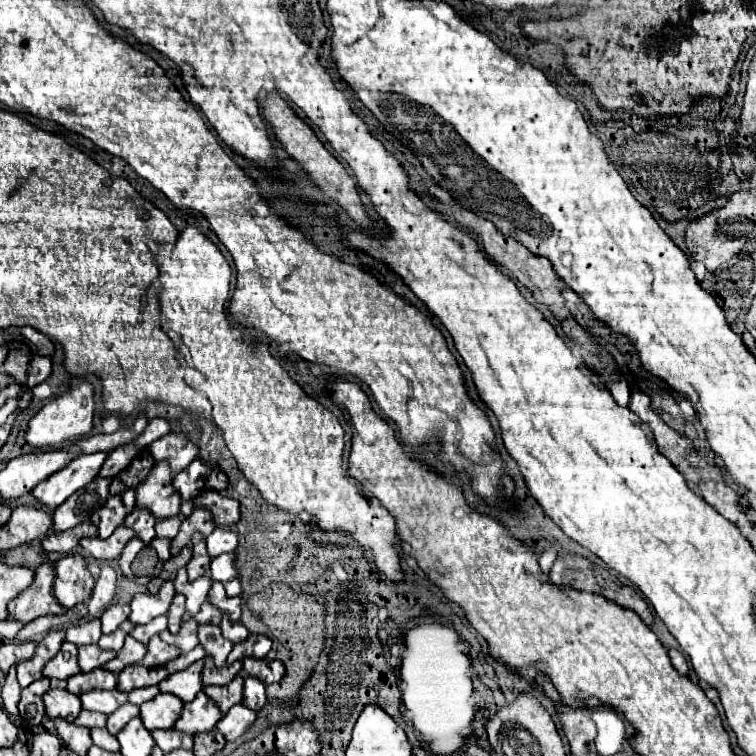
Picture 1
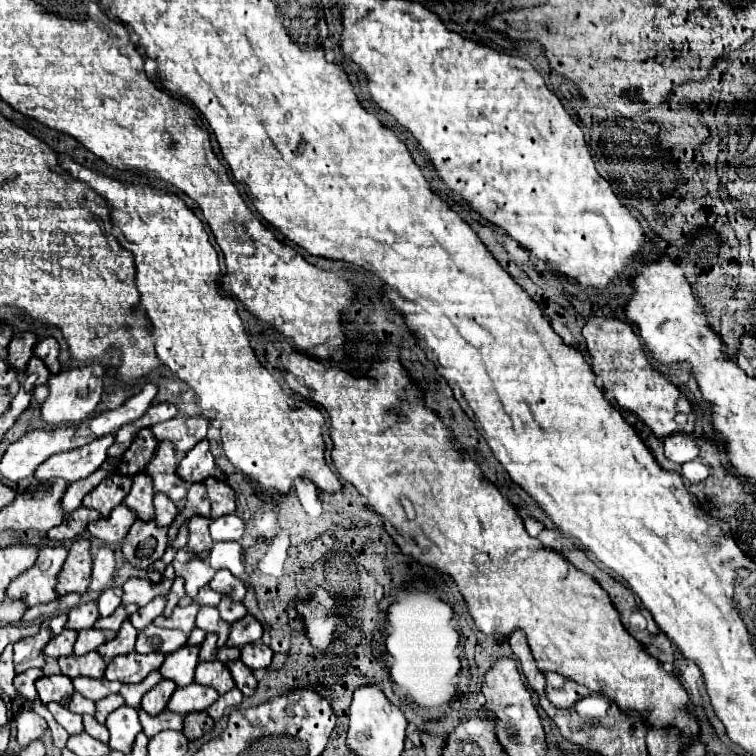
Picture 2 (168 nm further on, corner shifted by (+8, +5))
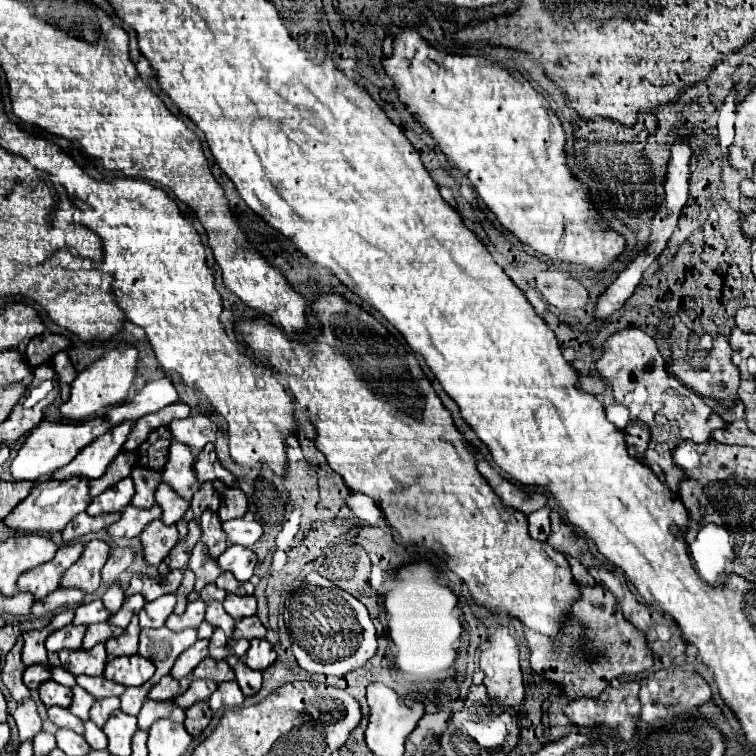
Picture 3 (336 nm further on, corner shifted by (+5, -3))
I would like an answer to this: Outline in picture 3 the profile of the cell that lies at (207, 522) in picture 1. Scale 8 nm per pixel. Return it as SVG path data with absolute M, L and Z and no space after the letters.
M205 482L195 494L193 494L193 500L191 500L191 506L189 510L185 512L185 516L177 522L177 530L181 536L187 536L187 524L191 520L197 520L207 508L211 510L219 510L219 504L221 504L221 496L219 492L213 488L213 482Z

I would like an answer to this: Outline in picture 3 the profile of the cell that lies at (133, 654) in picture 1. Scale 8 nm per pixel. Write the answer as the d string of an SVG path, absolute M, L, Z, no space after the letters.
M137 618L131 620L131 624L125 628L125 632L121 636L115 636L115 638L109 638L105 642L107 646L107 654L109 658L115 658L115 656L129 656L129 654L137 654L137 642L139 642L139 622Z

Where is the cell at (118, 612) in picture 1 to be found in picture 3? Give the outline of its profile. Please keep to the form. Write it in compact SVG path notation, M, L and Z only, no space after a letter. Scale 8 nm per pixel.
M119 580L117 582L113 582L109 588L107 588L107 592L103 594L103 604L107 606L107 610L111 612L111 614L115 614L119 608L121 608L121 604L123 604L123 600L125 600L125 592L123 592L123 586L119 584Z

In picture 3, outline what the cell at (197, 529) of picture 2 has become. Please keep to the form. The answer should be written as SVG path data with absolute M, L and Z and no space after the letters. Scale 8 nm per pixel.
M201 514L201 530L203 530L203 536L201 540L209 546L209 554L213 558L219 558L219 554L227 548L227 542L225 542L225 532L221 528L221 520L217 514Z

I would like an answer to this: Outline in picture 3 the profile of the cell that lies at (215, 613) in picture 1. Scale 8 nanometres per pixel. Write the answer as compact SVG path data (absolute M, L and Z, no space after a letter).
M207 584L205 586L205 590L201 590L199 592L199 598L201 600L205 600L205 602L209 602L209 600L223 600L225 598L225 590L221 590L221 588L217 588L215 584Z

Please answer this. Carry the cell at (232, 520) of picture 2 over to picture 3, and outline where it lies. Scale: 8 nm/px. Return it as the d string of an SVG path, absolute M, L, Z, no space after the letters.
M235 518L229 522L223 522L223 530L227 534L229 544L253 546L263 536L261 522L249 520L249 518Z

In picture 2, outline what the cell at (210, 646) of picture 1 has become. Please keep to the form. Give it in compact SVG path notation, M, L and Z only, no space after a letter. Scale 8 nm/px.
M202 606L198 616L196 616L196 626L200 630L204 630L206 634L216 634L218 636L218 646L226 644L226 638L230 634L230 626L224 624L224 620L218 616L216 608Z

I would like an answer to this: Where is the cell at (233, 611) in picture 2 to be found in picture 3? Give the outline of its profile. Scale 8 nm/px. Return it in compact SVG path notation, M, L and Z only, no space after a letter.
M227 594L223 600L223 606L227 614L231 614L235 620L241 620L245 616L253 616L257 612L257 600L255 596L237 596L237 594Z

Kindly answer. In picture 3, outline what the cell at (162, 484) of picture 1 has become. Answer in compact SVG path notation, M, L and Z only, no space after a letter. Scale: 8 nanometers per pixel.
M173 442L169 450L169 460L163 470L163 480L185 500L191 500L191 496L199 490L199 480L193 470L195 456L187 444Z

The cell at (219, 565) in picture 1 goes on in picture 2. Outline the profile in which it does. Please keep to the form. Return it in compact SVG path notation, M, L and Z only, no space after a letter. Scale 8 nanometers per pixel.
M220 542L220 544L214 544L214 548L210 552L210 566L214 570L226 568L234 576L240 578L244 574L242 546L238 542Z

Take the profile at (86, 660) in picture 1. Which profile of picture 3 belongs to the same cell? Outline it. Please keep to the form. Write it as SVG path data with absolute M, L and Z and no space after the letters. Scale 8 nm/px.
M109 622L91 624L91 626L87 628L85 638L83 638L83 648L89 650L89 648L95 646L97 642L105 642L107 638L111 638L111 636L115 636L115 634L119 634L119 628L115 628L115 626L109 624Z

